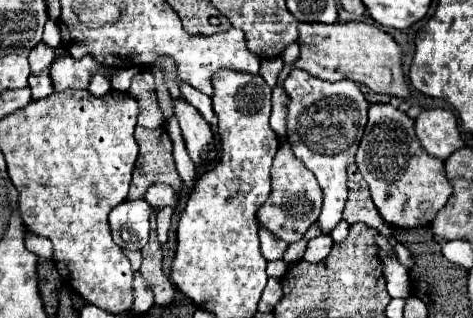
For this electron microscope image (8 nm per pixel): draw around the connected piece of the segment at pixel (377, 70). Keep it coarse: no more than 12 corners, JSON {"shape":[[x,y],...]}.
{"shape":[[299,23],[293,67],[409,97],[401,49],[373,23]]}

